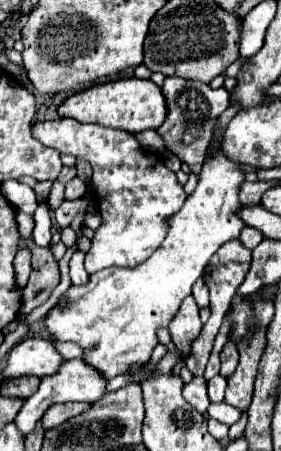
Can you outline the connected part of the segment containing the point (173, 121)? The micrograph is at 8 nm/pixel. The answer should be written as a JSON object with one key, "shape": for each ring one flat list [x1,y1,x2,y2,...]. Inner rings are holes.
{"shape":[[170,76,162,84,162,94,166,98,168,114,166,114,164,124,156,132,162,136,166,150,170,150,182,162,186,162,190,166,190,172,198,176,200,170,202,170,202,164,206,160,206,148,212,140,214,120,228,108,230,92,226,88,212,90,204,82,194,82,194,80,184,80,184,78,178,78,178,76],[188,128,192,132,186,132]]}

